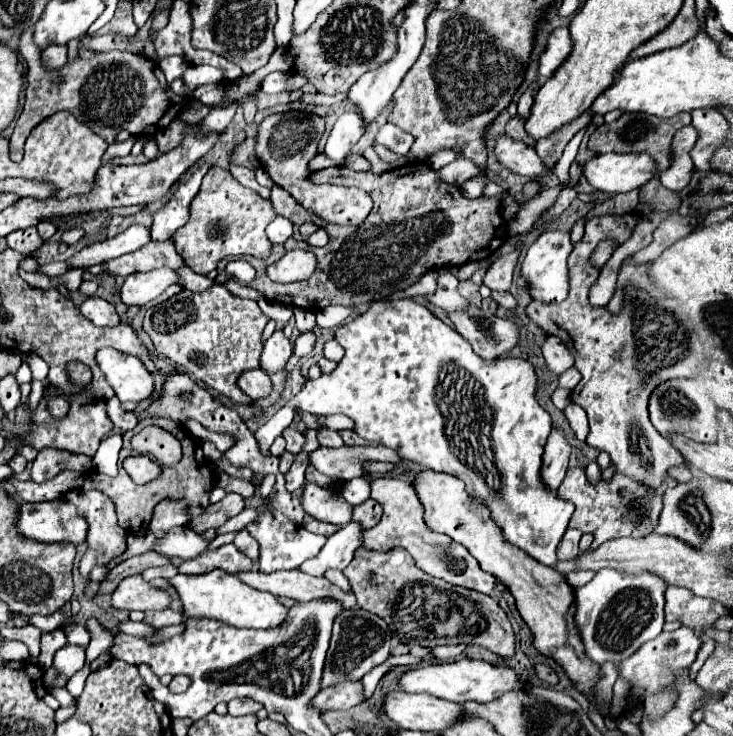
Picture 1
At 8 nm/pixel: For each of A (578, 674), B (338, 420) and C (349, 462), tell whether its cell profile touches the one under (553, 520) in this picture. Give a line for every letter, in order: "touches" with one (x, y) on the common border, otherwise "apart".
A: touches (500, 527)
B: touches (342, 414)
C: touches (387, 447)

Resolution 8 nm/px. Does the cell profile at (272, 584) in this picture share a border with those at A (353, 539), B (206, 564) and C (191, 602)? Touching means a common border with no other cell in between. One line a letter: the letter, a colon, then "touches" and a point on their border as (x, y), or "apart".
A: touches (309, 574)
B: touches (248, 571)
C: touches (255, 587)

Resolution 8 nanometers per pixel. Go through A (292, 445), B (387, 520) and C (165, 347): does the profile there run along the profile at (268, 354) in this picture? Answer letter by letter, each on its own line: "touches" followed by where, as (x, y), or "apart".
A: apart
B: apart
C: touches (260, 355)

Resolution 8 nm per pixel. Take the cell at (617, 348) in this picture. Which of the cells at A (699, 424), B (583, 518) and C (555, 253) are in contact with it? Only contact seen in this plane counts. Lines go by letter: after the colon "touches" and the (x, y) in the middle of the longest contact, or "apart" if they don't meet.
A: touches (648, 409)
B: touches (638, 480)
C: touches (569, 282)

